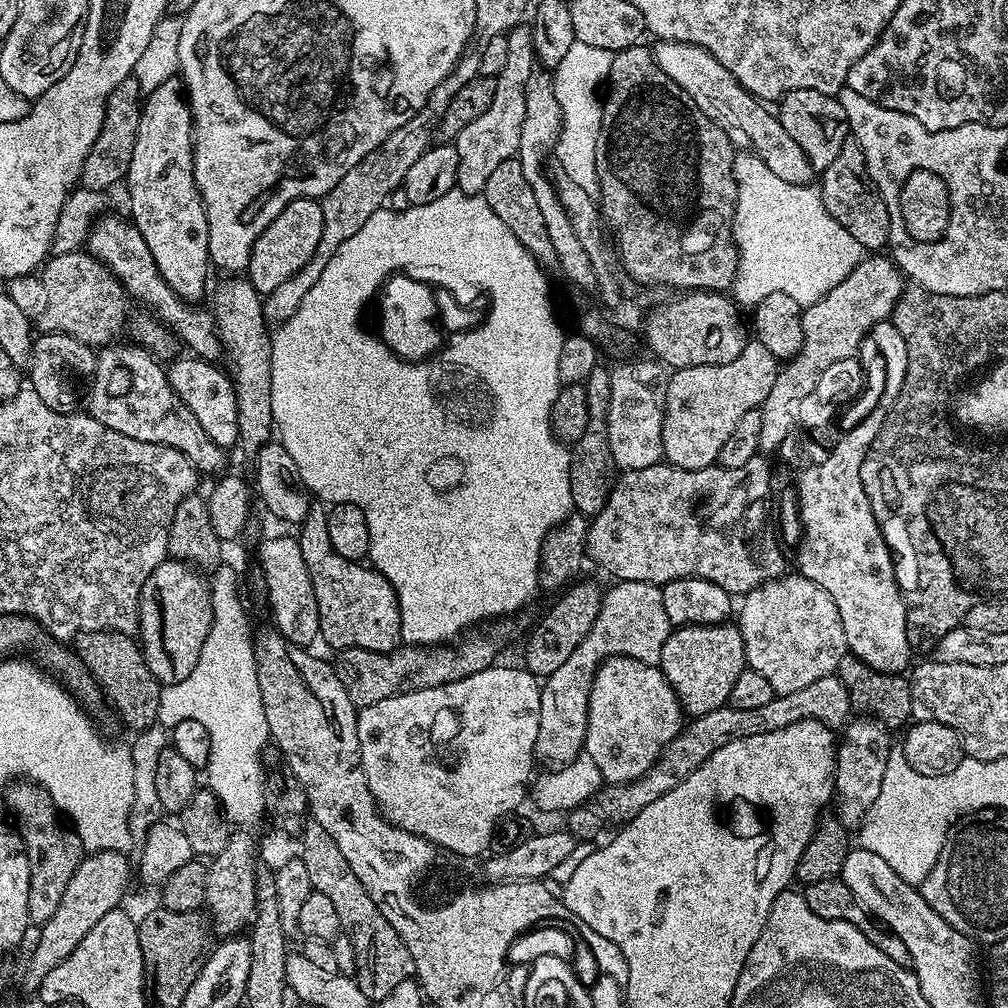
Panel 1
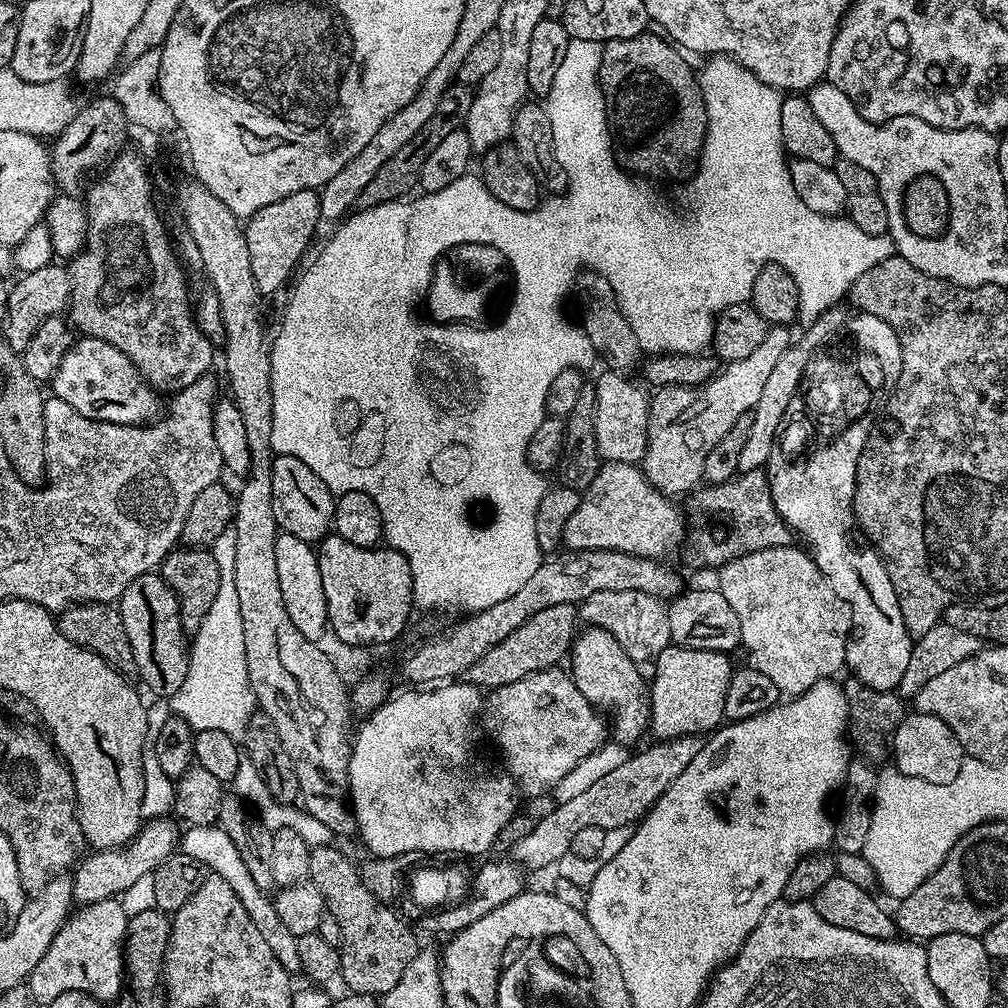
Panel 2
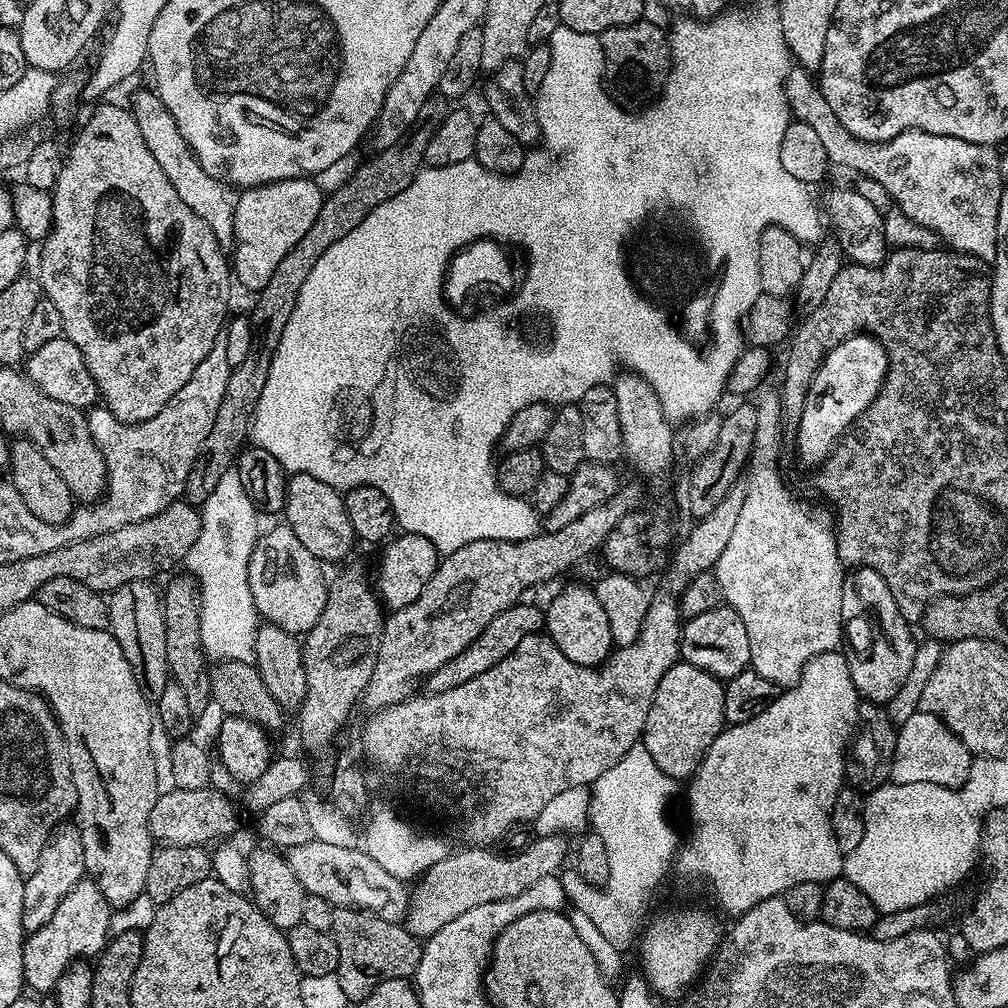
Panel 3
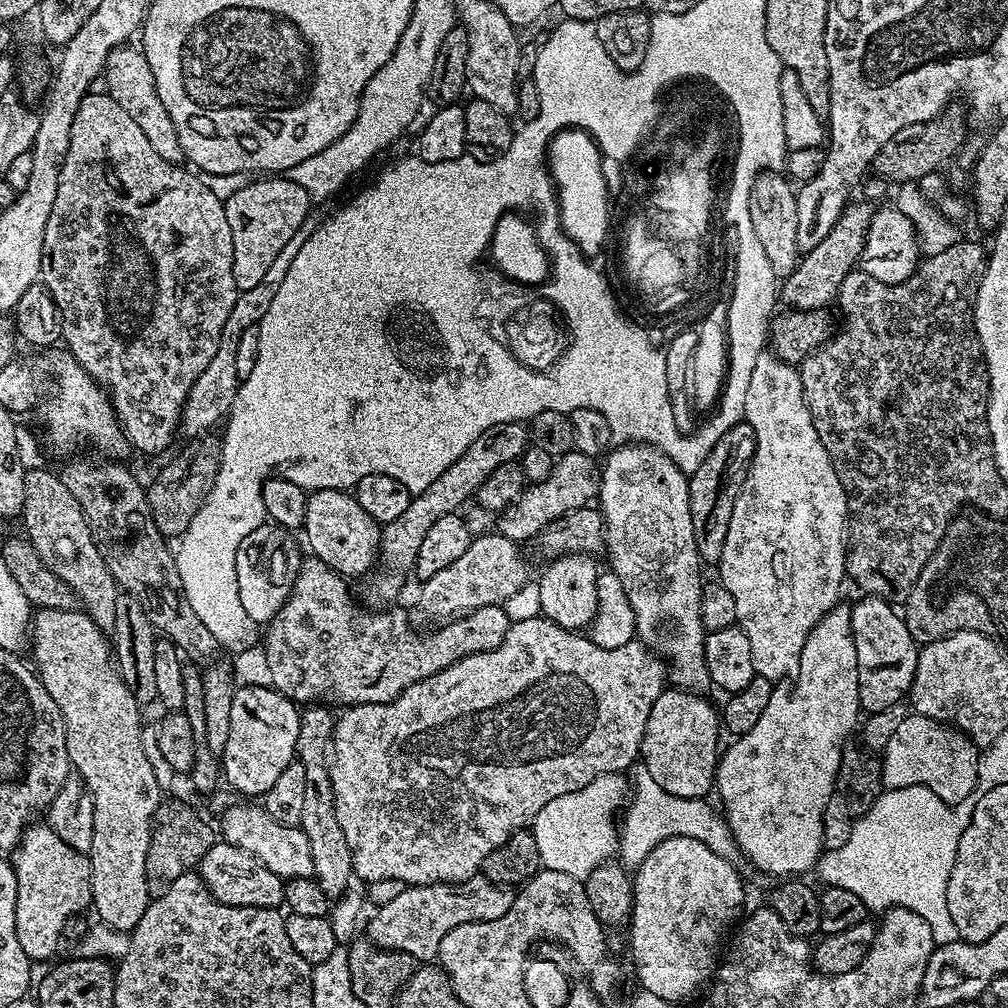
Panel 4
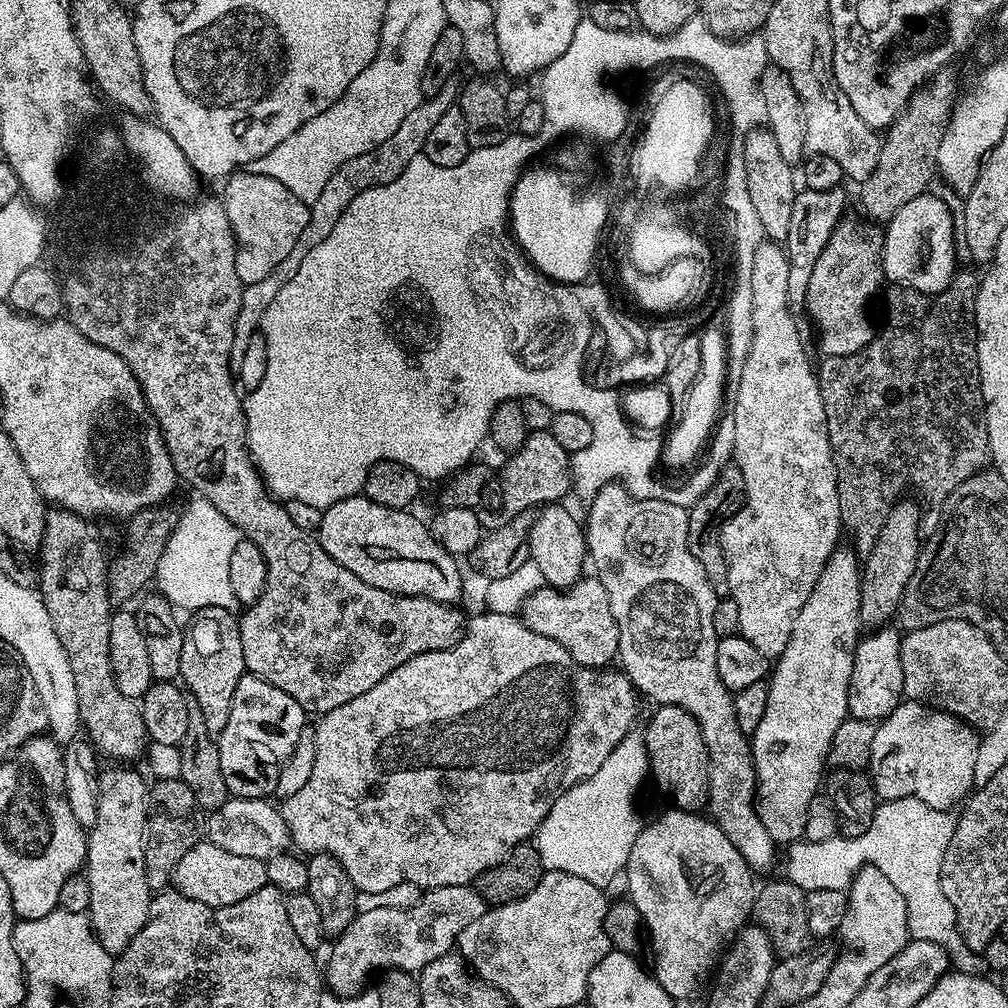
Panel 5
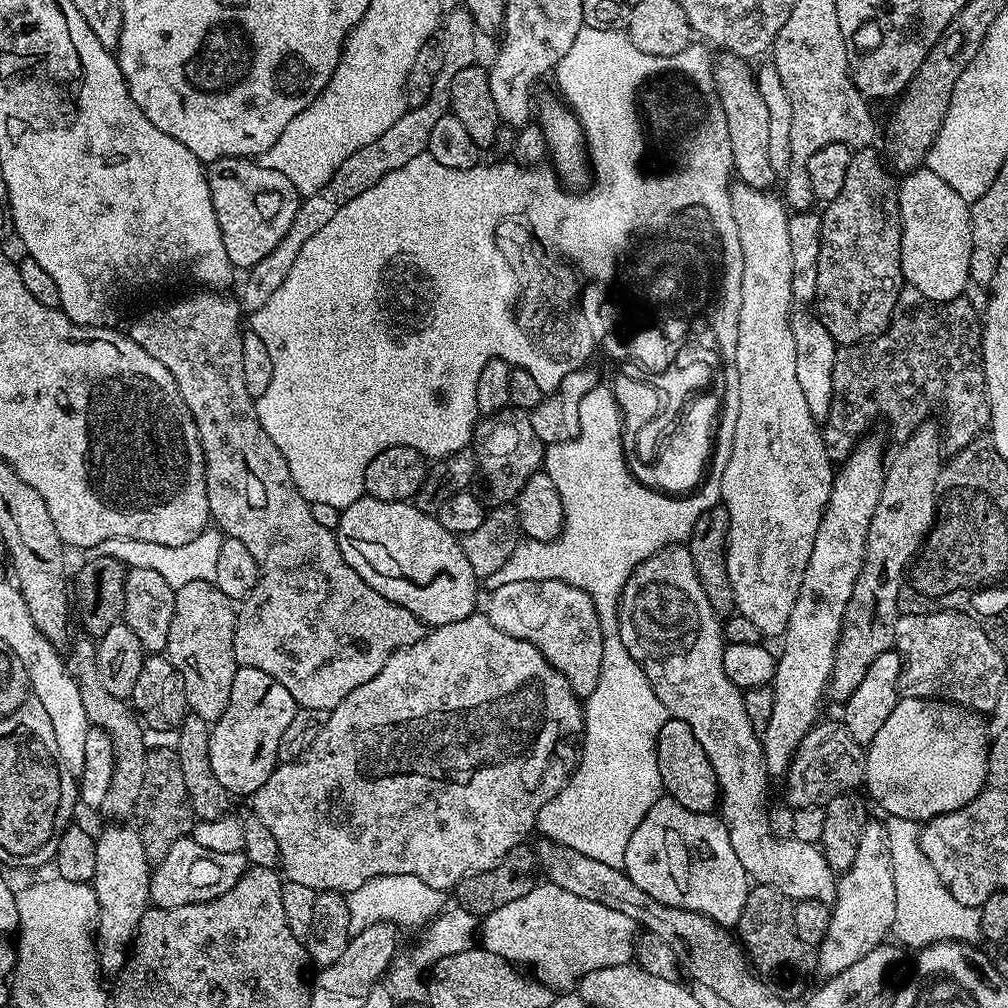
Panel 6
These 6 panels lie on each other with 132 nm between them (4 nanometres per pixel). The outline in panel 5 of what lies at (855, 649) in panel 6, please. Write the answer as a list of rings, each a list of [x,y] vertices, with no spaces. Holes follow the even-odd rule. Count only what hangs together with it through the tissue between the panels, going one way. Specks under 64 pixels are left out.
[[[901,502],[890,510],[890,514],[882,526],[882,534],[878,534],[874,546],[866,553],[866,559],[862,564],[860,574],[860,589],[862,590],[861,625],[875,630],[887,625],[895,617],[900,599],[904,597],[908,580],[918,571],[916,559],[919,556],[920,516],[907,502]]]

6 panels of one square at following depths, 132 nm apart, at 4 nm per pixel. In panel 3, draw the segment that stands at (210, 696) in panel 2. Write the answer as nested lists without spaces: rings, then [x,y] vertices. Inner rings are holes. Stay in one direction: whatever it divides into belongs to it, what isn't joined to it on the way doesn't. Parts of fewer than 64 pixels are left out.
[[[232,474],[220,480],[214,494],[204,501],[200,512],[200,533],[194,546],[190,546],[186,568],[195,576],[198,585],[200,641],[205,657],[216,662],[248,662],[256,655],[256,629],[262,623],[250,594],[248,577],[250,554],[257,537],[252,536],[251,522],[244,520],[245,501],[228,500],[228,484],[234,490],[239,489],[239,475]]]

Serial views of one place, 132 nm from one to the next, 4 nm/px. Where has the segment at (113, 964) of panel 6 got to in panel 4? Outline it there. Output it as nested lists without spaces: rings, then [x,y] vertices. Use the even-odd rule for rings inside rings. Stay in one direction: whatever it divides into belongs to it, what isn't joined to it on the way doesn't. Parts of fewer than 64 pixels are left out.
[[[49,608],[39,609],[33,615],[30,625],[30,636],[32,644],[32,656],[36,659],[34,671],[40,680],[46,686],[50,698],[58,702],[58,710],[64,719],[66,726],[66,750],[68,751],[68,762],[73,769],[78,771],[79,779],[84,781],[88,792],[92,795],[94,802],[94,838],[92,839],[92,850],[90,859],[92,862],[92,903],[91,907],[96,908],[99,923],[107,928],[113,928],[119,932],[131,933],[138,926],[142,914],[146,914],[146,906],[149,902],[148,879],[146,878],[146,854],[150,846],[152,837],[152,815],[156,813],[156,807],[162,802],[162,791],[160,790],[157,779],[154,778],[154,768],[150,766],[149,759],[146,758],[145,751],[142,750],[142,720],[140,720],[141,705],[136,703],[134,694],[126,686],[126,682],[121,678],[120,673],[114,663],[114,649],[110,643],[109,637],[101,631],[94,621],[90,619],[87,612],[83,610],[50,610]]]

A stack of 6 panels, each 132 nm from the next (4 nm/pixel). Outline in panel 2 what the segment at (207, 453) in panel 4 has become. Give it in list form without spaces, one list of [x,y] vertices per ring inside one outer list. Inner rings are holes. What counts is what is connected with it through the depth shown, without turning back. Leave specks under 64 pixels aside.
[[[453,82],[442,94],[442,98],[438,98],[438,111],[432,115],[430,122],[426,122],[426,126],[422,126],[422,130],[418,130],[418,134],[414,134],[414,138],[410,138],[410,142],[406,146],[402,146],[402,150],[398,150],[398,154],[394,154],[394,158],[389,158],[382,165],[382,170],[378,170],[378,174],[374,174],[374,178],[368,183],[366,190],[362,190],[358,201],[359,207],[373,208],[391,200],[407,197],[411,193],[408,191],[412,187],[415,189],[420,183],[422,165],[426,163],[427,156],[439,146],[442,138],[446,138],[446,134],[453,132],[454,124],[448,116],[457,115],[456,117],[459,117],[470,106],[473,95],[473,89],[469,85]]]

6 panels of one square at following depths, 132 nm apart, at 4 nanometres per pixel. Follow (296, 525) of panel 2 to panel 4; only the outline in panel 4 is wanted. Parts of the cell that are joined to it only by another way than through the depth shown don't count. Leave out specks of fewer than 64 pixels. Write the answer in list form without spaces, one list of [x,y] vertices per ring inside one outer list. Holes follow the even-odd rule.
[[[331,488],[309,495],[302,535],[312,547],[311,555],[345,578],[363,577],[373,571],[380,554],[381,525],[362,506],[351,491]]]

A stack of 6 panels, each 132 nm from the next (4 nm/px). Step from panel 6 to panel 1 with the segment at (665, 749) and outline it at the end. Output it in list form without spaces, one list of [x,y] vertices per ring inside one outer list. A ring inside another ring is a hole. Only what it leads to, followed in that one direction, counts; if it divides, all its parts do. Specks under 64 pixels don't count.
[[[732,622],[673,627],[672,633],[666,638],[666,646],[662,646],[658,667],[689,717],[710,714],[710,710],[725,707],[730,698],[730,689],[746,667],[739,627]]]

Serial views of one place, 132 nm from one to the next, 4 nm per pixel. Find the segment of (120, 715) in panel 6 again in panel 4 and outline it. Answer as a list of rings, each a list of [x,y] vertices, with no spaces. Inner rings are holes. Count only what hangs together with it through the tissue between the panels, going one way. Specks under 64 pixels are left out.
[[[29,467],[24,477],[26,502],[22,521],[28,531],[25,532],[26,539],[32,543],[45,566],[74,590],[79,607],[87,612],[101,631],[111,633],[118,585],[90,534],[90,526],[82,514],[82,506],[78,506],[78,498],[74,498],[74,494],[66,490],[63,479],[48,468]]]

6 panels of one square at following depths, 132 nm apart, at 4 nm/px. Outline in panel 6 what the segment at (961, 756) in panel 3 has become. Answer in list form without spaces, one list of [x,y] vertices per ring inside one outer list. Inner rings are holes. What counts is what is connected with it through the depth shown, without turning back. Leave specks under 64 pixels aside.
[[[905,696],[897,699],[894,710],[890,710],[890,718],[874,734],[874,742],[866,745],[866,774],[864,775],[863,787],[868,788],[867,795],[874,801],[884,812],[889,812],[889,817],[897,820],[914,820],[917,822],[927,822],[933,820],[935,816],[941,816],[947,812],[958,810],[962,806],[969,804],[984,785],[988,783],[988,749],[990,747],[990,724],[987,719],[979,712],[973,712],[970,708],[963,708],[960,704],[953,704],[951,700],[923,700],[913,696]]]

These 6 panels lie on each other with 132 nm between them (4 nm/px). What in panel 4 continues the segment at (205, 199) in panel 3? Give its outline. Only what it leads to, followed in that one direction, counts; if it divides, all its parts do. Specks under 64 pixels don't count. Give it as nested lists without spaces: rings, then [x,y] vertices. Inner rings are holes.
[[[131,43],[120,45],[110,50],[106,58],[106,66],[102,73],[102,84],[110,98],[138,122],[142,134],[146,134],[150,146],[154,146],[157,154],[162,154],[172,164],[180,164],[185,159],[182,142],[178,142],[178,130],[174,130],[174,122],[166,106],[162,106],[162,98],[158,98],[158,86],[154,86],[154,70],[150,70],[150,62],[146,62],[143,47],[132,48]]]

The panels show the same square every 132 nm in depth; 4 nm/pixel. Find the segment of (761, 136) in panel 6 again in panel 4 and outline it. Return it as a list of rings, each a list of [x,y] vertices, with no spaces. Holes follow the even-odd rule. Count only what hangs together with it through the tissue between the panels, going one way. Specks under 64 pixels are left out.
[[[764,170],[759,174],[760,177],[757,175],[753,179],[748,195],[750,222],[754,226],[754,238],[758,238],[762,251],[766,253],[766,259],[770,261],[770,270],[778,278],[783,278],[795,270],[802,255],[798,246],[796,188],[790,183],[789,177],[779,171]]]

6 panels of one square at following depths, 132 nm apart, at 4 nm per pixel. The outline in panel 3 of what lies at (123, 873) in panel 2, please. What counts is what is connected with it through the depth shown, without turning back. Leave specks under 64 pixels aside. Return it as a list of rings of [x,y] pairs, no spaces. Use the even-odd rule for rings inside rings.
[[[211,787],[202,790],[182,790],[175,788],[172,792],[157,795],[156,802],[151,811],[151,834],[153,839],[164,846],[180,845],[200,847],[210,844],[210,841],[220,838],[228,838],[234,833],[238,826],[238,818],[236,816],[236,808],[233,805],[233,799],[228,797]]]

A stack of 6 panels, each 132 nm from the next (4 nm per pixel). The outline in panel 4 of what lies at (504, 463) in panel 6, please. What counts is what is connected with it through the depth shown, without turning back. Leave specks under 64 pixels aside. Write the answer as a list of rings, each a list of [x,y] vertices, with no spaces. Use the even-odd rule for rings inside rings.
[[[575,450],[559,457],[544,480],[529,483],[518,502],[504,509],[499,517],[498,532],[510,540],[533,541],[548,523],[579,508],[587,508],[600,494],[600,468],[593,457]]]

